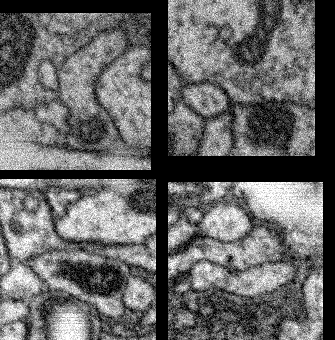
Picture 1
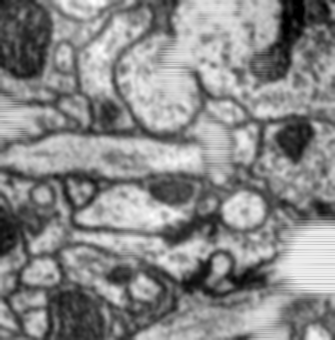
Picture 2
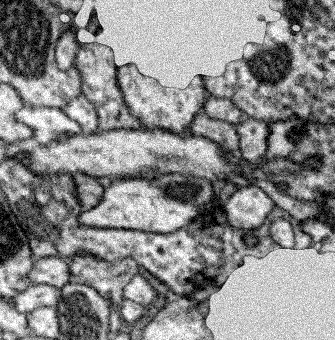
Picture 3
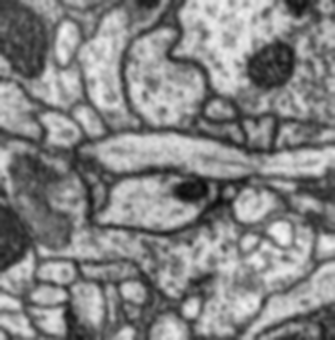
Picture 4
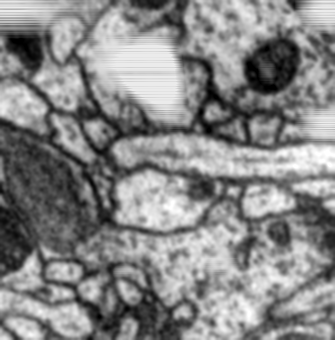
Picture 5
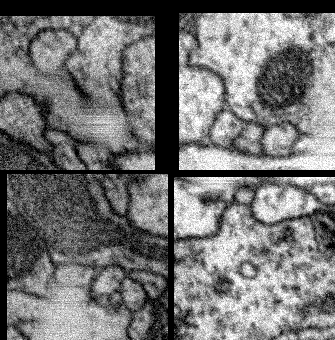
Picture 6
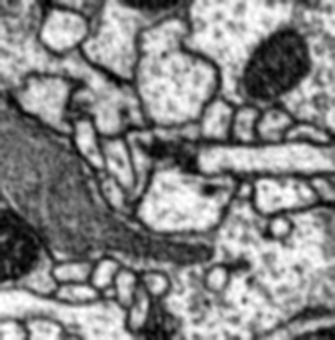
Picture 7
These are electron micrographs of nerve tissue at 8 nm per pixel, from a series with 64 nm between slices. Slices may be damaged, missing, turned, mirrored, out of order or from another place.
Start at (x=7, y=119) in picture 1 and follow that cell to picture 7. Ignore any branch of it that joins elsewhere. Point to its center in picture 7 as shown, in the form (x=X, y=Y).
(x=85, y=138)

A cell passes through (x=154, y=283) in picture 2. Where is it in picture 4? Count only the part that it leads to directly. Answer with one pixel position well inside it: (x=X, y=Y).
(x=134, y=291)

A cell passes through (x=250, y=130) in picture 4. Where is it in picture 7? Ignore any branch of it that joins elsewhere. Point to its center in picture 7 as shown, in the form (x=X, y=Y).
(x=271, y=126)

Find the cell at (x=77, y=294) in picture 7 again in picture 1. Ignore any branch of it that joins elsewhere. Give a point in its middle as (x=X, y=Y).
(x=4, y=313)

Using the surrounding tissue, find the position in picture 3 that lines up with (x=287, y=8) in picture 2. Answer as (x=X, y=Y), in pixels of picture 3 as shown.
(x=287, y=8)

